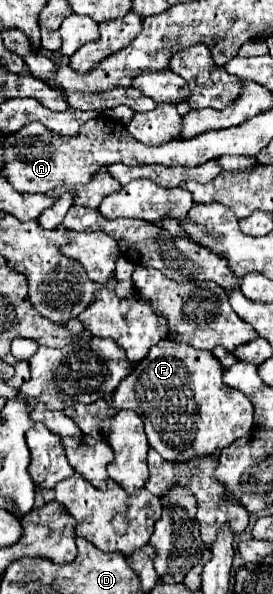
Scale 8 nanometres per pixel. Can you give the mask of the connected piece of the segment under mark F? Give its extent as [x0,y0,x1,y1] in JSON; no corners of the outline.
[111,339,253,461]

